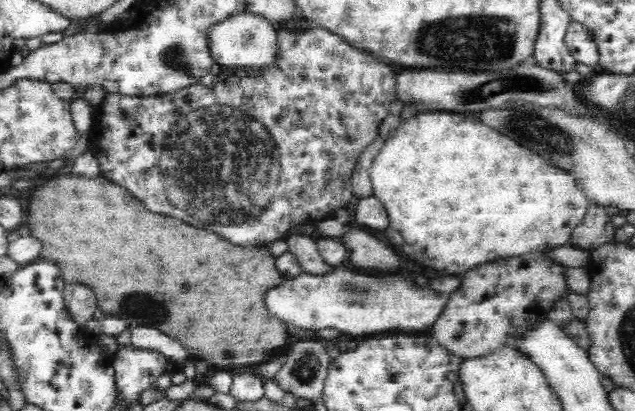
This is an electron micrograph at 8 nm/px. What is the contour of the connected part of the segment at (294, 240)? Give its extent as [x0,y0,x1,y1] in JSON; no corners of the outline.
[286,234,333,274]

